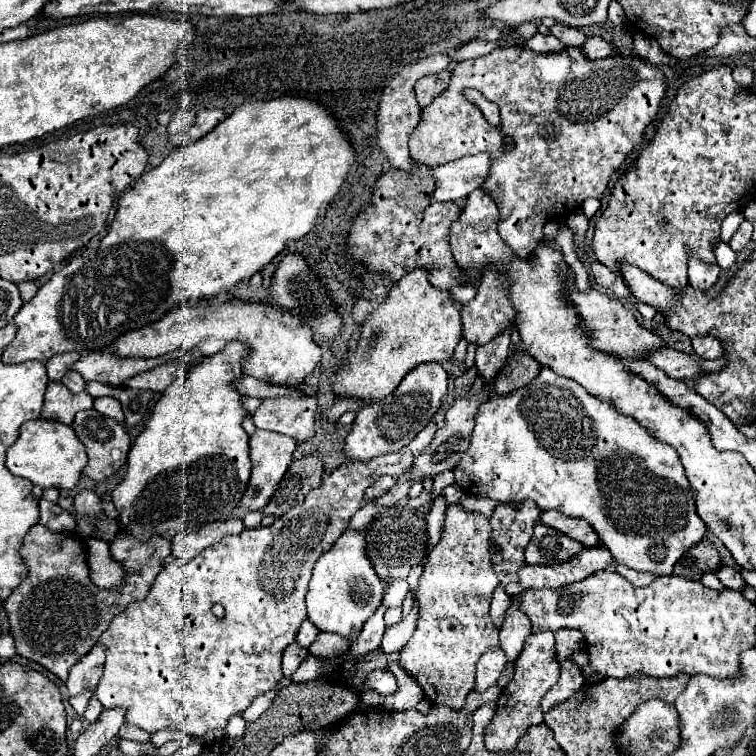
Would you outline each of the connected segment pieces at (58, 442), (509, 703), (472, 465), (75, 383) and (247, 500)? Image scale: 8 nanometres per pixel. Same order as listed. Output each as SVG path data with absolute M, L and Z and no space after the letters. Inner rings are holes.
M39 417L35 421L23 423L17 443L7 451L9 471L17 477L29 479L33 485L39 485L43 489L55 487L71 491L77 485L85 465L87 465L87 453L83 443L77 439L75 431L69 425L63 425L55 419Z
M531 633L529 639L525 639L523 651L515 661L515 675L509 681L507 687L503 687L503 693L497 701L497 711L491 723L485 727L485 747L493 751L493 747L501 747L501 751L509 753L517 745L517 731L525 731L531 725L539 725L543 721L541 713L541 699L543 695L557 683L561 665L557 663L553 655L553 633Z
M543 367L541 373L537 375L537 379L533 379L533 383L529 383L529 387L521 387L517 391L513 391L513 395L501 397L501 395L493 395L493 399L489 399L489 403L483 403L477 411L477 419L475 419L475 429L473 429L473 437L469 443L467 453L461 457L459 465L453 469L455 473L455 483L461 487L463 493L467 495L477 495L477 497L489 497L501 503L509 503L509 501L525 501L531 499L537 503L537 507L541 511L547 509L559 509L561 513L569 515L569 517L581 517L585 519L599 535L601 543L607 545L607 549L611 551L613 559L617 563L627 565L629 569L637 569L643 573L651 573L651 575L671 575L673 573L673 565L679 561L679 557L693 545L697 545L705 533L707 527L701 521L701 517L695 511L695 501L693 501L693 493L689 487L689 481L685 477L685 469L683 463L677 455L677 451L673 451L671 445L655 439L645 427L641 427L641 423L637 423L633 417L621 415L615 411L613 405L599 401L597 397L593 397L591 393L587 393L579 383L575 383L573 379L561 377L557 373L553 373L549 367Z
M67 371L67 373L63 375L61 383L63 383L71 393L81 393L81 391L85 391L85 381L83 381L83 377L77 375L75 371Z
M257 429L251 437L249 437L249 447L251 447L251 479L247 483L247 491L243 495L243 505L249 511L259 511L265 501L271 499L273 491L277 489L277 483L283 479L289 463L293 461L293 451L297 447L297 441L293 437L287 437L283 433L273 433L273 431L261 431Z

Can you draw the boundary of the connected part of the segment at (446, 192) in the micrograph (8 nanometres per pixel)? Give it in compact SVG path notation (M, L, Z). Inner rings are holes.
M477 153L473 157L457 159L447 165L433 169L435 177L435 201L463 201L471 191L479 189L489 175L491 159L487 153Z

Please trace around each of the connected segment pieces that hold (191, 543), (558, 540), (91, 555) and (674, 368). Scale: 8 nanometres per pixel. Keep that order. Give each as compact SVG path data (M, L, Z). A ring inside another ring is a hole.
M225 519L213 521L205 527L193 531L181 531L171 540L171 555L179 561L191 561L203 549L215 545L223 537L239 535L243 531L241 519Z
M537 523L533 531L535 533L525 549L525 561L529 565L557 565L583 549L583 545L575 539L543 523Z
M90 537L87 542L87 567L89 577L101 589L110 589L121 584L126 572L119 562L113 561L108 550L110 543Z
M661 347L661 349L649 351L645 355L645 359L651 361L655 367L663 369L673 379L691 379L695 375L701 375L701 371L719 371L719 367L725 365L725 359L721 359L721 357L715 361L701 363L699 359L693 359L691 355L685 355L671 347Z

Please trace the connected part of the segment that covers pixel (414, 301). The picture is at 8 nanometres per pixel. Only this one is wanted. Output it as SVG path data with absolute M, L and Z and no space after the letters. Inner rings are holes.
M413 269L391 287L387 299L365 319L357 349L345 357L349 365L343 363L333 375L331 389L337 397L361 399L365 403L379 401L391 395L401 379L419 363L449 361L461 333L461 305L453 303L447 291L431 287L425 271Z

